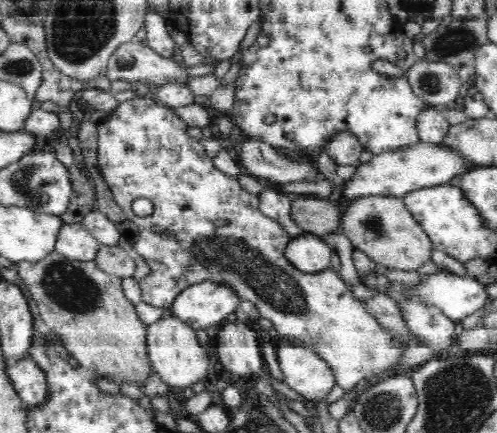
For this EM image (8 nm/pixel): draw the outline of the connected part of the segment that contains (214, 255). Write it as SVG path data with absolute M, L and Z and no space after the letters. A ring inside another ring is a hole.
M150 96L139 97L137 99L131 99L131 101L119 103L114 110L110 111L110 115L103 115L103 119L99 119L99 123L94 123L97 125L97 166L99 166L101 174L103 174L103 178L105 178L105 182L107 182L107 185L111 188L113 199L119 206L119 209L121 209L121 212L123 212L123 215L135 223L140 229L140 238L134 243L133 247L150 267L150 273L138 281L142 289L142 300L145 301L145 303L149 303L149 305L153 305L153 307L167 309L183 290L197 283L213 280L215 283L230 284L231 287L239 292L240 300L251 301L257 308L257 311L259 311L260 317L271 321L273 334L289 337L293 344L312 349L315 353L322 356L332 368L334 378L339 387L343 389L354 389L361 379L365 379L365 377L369 377L369 375L373 375L373 373L377 375L379 371L391 369L391 367L401 359L401 355L403 355L403 349L399 349L399 347L393 343L393 339L391 339L391 334L393 333L387 331L385 326L366 310L364 302L353 296L351 290L349 290L349 286L333 269L323 270L317 274L305 274L291 265L291 262L288 261L284 254L287 244L292 238L291 235L287 234L287 230L283 228L283 225L281 225L279 221L271 217L266 217L260 211L259 198L243 189L243 187L239 185L239 182L237 182L236 177L231 177L215 167L213 160L208 158L207 154L205 154L203 145L201 145L199 141L191 139L189 135L185 135L185 122L186 120L183 120L177 112L171 111L171 107L155 105L155 98ZM139 197L146 197L151 200L151 203L154 205L151 215L139 218L133 213L131 204L135 199L139 199ZM161 229L166 229L166 231L170 232L168 234L157 232L157 230Z

